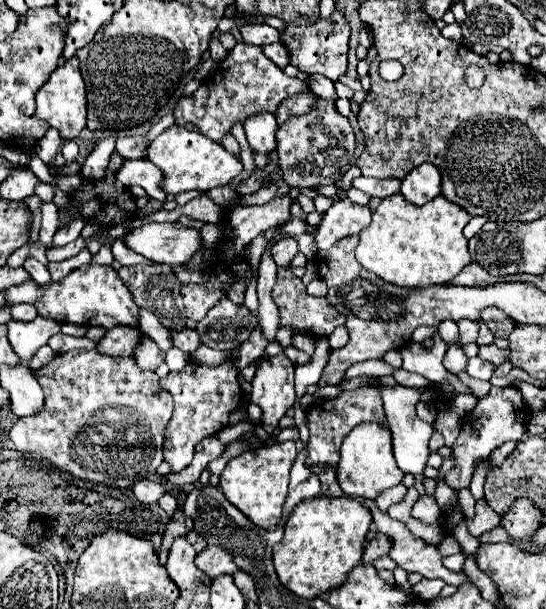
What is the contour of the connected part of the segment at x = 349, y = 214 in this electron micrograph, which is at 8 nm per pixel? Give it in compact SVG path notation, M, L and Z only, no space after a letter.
M339 199L323 215L319 231L315 233L315 243L319 249L335 245L335 241L347 235L359 235L371 223L371 209L355 205L349 199Z

